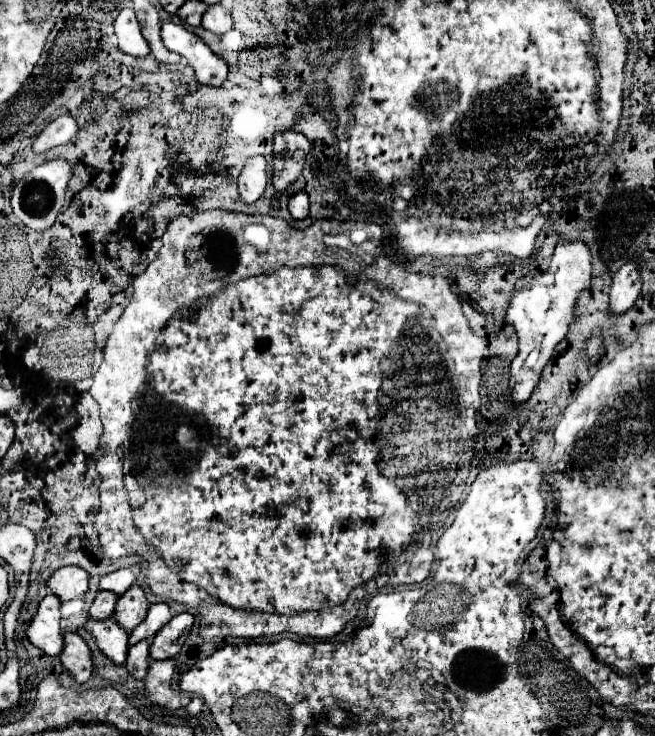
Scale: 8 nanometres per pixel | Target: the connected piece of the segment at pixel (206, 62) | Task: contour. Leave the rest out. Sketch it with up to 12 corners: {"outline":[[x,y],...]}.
{"outline":[[163,23],[163,43],[195,69],[203,85],[221,87],[227,63],[183,25]]}

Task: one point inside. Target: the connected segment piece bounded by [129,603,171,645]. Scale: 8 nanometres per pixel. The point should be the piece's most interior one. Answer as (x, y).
(158, 615)

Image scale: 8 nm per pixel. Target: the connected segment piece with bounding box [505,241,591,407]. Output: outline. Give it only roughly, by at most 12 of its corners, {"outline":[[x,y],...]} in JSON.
{"outline":[[559,241],[549,271],[517,283],[509,401],[535,391],[591,283],[587,245]]}

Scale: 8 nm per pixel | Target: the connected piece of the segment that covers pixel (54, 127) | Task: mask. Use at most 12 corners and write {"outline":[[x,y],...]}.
{"outline":[[71,115],[51,121],[33,141],[35,153],[73,141],[79,127]]}

